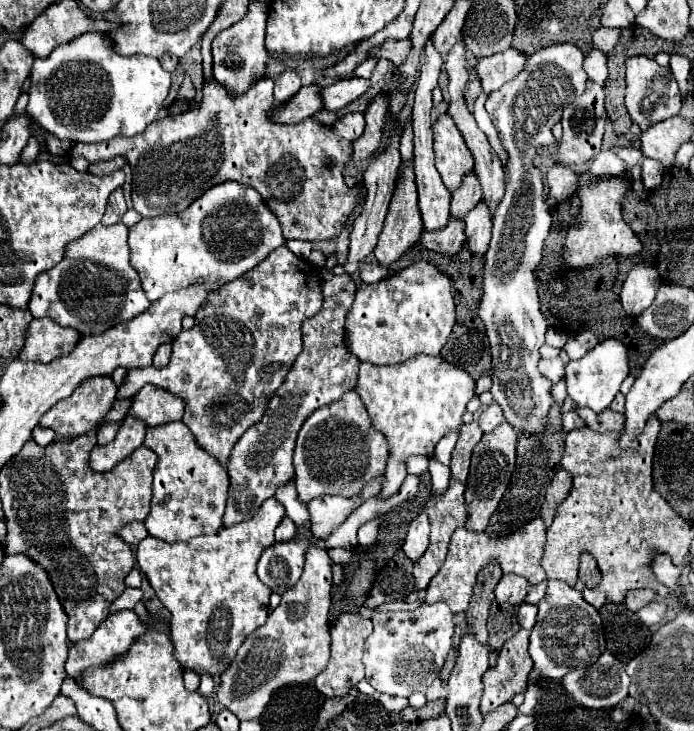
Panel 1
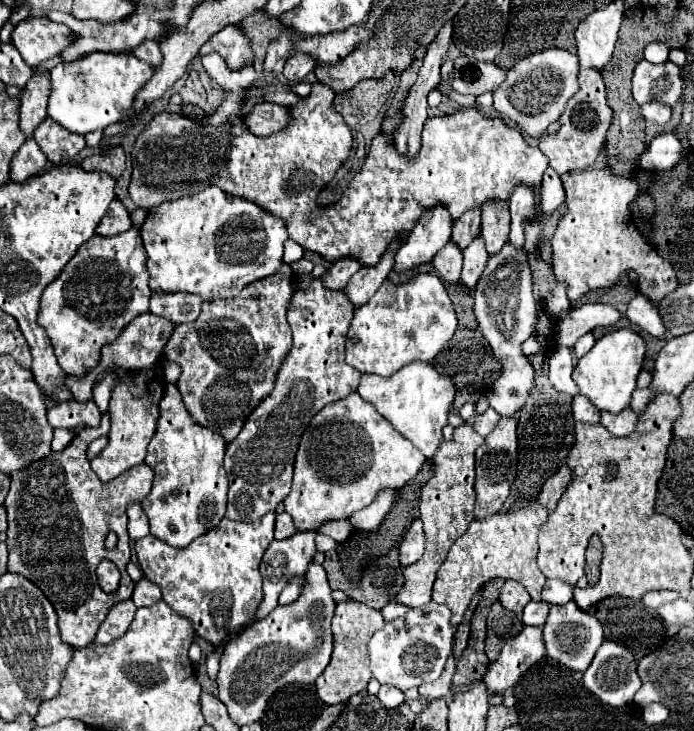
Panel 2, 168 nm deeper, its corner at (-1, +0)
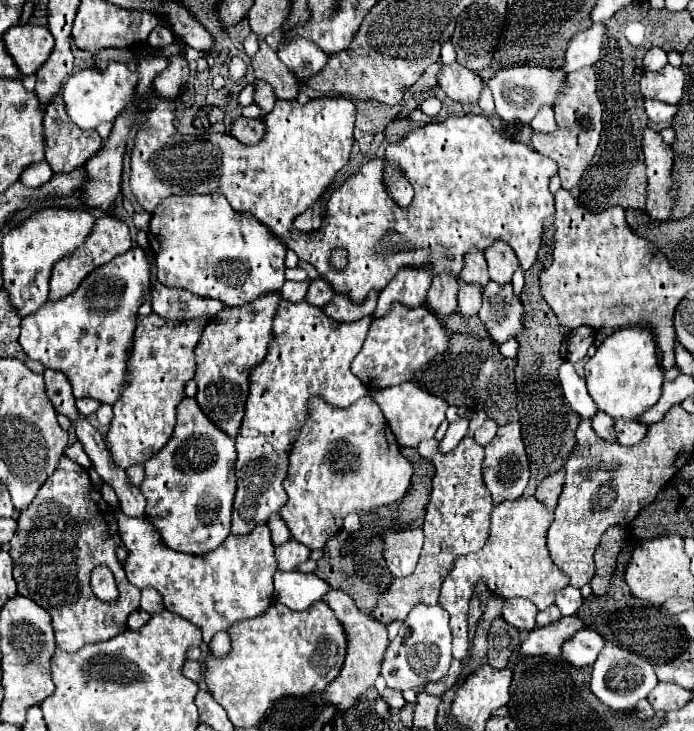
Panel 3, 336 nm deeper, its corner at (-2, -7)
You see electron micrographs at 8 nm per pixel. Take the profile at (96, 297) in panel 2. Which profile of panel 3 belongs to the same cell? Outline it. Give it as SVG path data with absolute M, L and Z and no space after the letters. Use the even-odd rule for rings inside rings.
M133 248L131 252L113 258L107 266L101 266L99 270L89 274L81 282L79 290L75 290L73 294L57 302L47 302L33 316L25 316L21 322L19 344L31 360L39 360L45 368L63 372L73 386L75 398L95 398L103 404L113 406L121 390L127 386L127 360L133 348L137 310L147 294L149 294L149 264L145 252L141 248Z

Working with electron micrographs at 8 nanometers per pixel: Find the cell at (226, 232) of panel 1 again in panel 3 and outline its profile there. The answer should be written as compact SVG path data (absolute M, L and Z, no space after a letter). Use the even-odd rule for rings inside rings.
M187 194L187 196L167 196L155 210L153 210L153 218L151 218L151 226L149 226L149 244L151 244L151 250L155 254L155 260L157 260L157 280L163 284L163 286L169 286L169 288L183 288L183 290L189 290L197 296L203 296L203 298L217 298L221 302L225 302L227 306L243 306L255 298L259 298L261 294L269 294L269 292L277 292L283 284L285 284L285 264L283 264L283 258L285 258L285 252L287 248L267 230L267 226L263 226L261 222L257 222L255 218L251 218L249 214L235 214L235 210L231 210L229 202L219 196L219 194Z

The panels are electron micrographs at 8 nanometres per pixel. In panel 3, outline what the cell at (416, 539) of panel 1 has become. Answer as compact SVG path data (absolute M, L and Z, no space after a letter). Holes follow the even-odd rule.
M419 528L387 530L383 534L383 558L393 578L409 576L419 560L423 546L423 532Z

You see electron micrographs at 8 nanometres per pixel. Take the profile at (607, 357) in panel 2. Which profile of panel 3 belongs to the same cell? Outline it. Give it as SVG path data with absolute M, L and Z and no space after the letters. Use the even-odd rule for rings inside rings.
M627 326L615 330L597 348L595 356L585 362L585 380L597 408L615 420L633 420L641 412L649 410L661 398L661 388L665 382L663 368L657 360L657 344L653 332L645 326Z

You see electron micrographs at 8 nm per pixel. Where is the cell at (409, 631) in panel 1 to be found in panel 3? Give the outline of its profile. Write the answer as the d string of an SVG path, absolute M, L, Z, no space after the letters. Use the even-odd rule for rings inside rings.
M419 604L409 612L397 638L389 642L385 660L381 666L381 676L376 679L374 687L379 694L387 686L397 688L397 690L407 690L407 688L417 690L425 686L427 682L441 680L447 674L449 664L451 664L451 628L449 628L447 612L441 606ZM383 678L387 680L385 686Z

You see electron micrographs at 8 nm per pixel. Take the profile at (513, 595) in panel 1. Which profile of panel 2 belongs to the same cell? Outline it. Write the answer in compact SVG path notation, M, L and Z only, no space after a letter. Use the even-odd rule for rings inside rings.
M506 581L504 583L504 587L500 591L502 607L506 607L508 611L514 611L514 613L520 613L528 601L530 601L530 595L524 589L524 585L520 585L518 581Z

